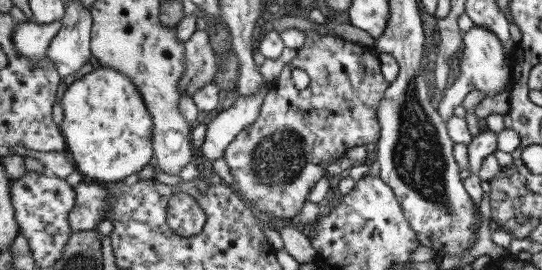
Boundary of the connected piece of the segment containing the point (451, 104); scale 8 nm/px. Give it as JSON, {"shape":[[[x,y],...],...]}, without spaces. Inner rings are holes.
{"shape":[[[474,25],[464,33],[463,43],[465,43],[465,47],[460,53],[460,77],[456,78],[453,85],[451,84],[451,87],[443,93],[444,97],[438,105],[438,112],[442,114],[445,121],[453,116],[455,107],[459,107],[471,91],[483,91],[483,93],[487,93],[487,96],[497,96],[505,92],[507,83],[512,78],[512,68],[509,64],[510,56],[503,49],[503,41],[493,31]]]}

